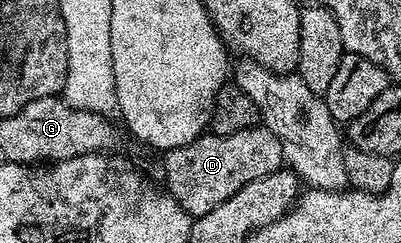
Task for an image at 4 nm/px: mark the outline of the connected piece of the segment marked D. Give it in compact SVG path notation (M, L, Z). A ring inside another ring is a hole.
M263 127L243 129L234 135L221 137L208 131L182 147L167 150L163 157L163 184L168 194L178 199L178 203L194 219L214 211L218 203L226 203L226 199L242 191L246 183L254 183L254 179L262 179L284 165L282 143L278 143L278 135Z

